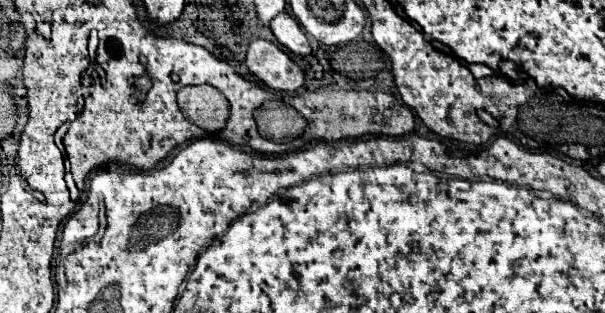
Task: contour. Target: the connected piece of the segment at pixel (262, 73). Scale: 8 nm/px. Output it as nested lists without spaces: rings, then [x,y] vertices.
[[[255,40],[247,50],[247,68],[269,88],[293,92],[305,84],[305,70],[269,40]]]

